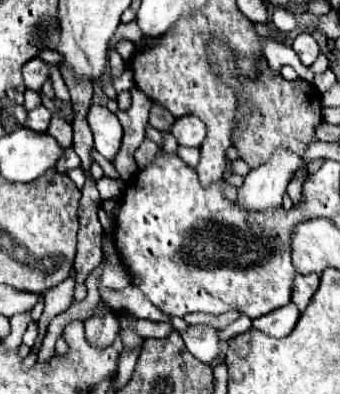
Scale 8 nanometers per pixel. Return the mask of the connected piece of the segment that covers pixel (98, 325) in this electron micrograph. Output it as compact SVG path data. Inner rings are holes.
M106 306L106 314L102 316L94 316L94 318L88 318L84 322L86 326L86 338L92 346L98 346L98 348L106 348L114 342L116 334L120 332L120 324L118 324L118 314Z

